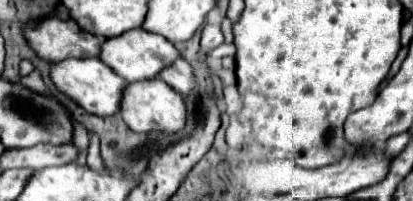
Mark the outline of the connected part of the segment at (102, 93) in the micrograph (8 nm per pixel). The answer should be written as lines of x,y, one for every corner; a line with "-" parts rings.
68,58
64,62
52,64
52,80
60,92
68,94
86,112
96,114
96,116
118,116
120,104
124,98
124,90
128,86
128,82
124,78
120,78
110,66
102,64
100,58
86,58
86,60

